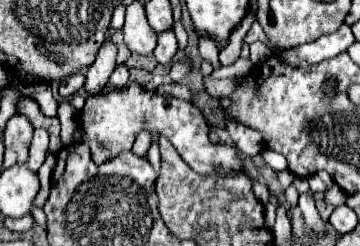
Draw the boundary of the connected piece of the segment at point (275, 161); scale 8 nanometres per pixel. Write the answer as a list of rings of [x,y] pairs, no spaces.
[[[264,148],[260,155],[263,160],[273,168],[273,170],[287,170],[289,168],[289,162],[287,162],[287,158],[280,153],[277,153],[271,149]]]

